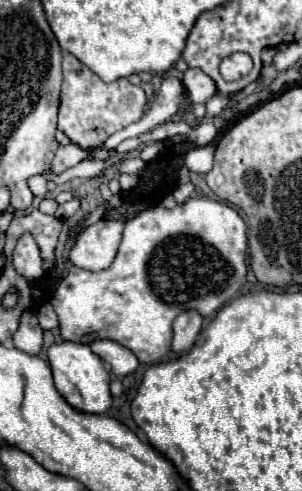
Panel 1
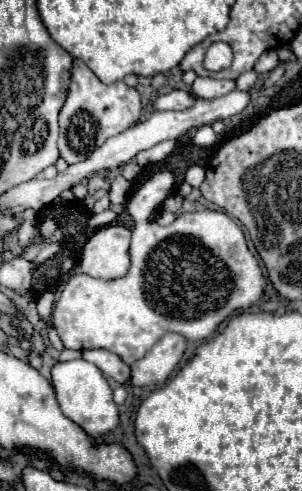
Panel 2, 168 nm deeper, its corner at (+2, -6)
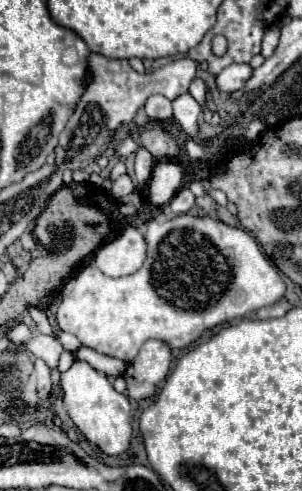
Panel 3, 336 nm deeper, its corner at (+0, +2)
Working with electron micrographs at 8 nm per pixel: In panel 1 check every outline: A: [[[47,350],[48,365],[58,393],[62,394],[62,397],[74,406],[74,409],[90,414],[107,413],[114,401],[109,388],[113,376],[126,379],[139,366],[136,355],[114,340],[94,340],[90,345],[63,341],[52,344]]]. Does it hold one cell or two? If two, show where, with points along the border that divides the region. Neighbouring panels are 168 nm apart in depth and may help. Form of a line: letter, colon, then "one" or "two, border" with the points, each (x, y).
A: two, border (89, 345), (89, 348), (104, 363), (112, 376)

